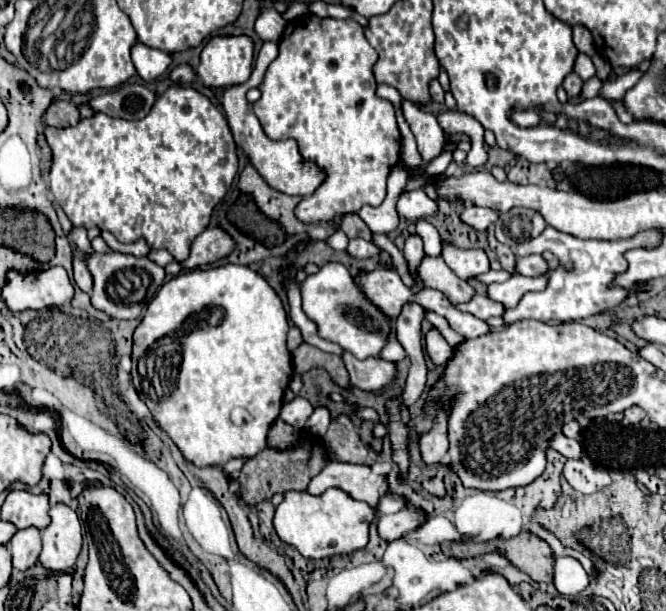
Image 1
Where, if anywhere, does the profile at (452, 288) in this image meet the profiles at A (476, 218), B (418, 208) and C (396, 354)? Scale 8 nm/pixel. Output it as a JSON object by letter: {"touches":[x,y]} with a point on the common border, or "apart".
{"A":"apart","B":"apart","C":"apart"}

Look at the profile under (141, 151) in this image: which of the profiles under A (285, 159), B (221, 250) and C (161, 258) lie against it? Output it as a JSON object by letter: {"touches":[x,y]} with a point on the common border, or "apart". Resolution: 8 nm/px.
{"A":{"touches":[229,127]},"B":{"touches":[191,244]},"C":{"touches":[165,249]}}

